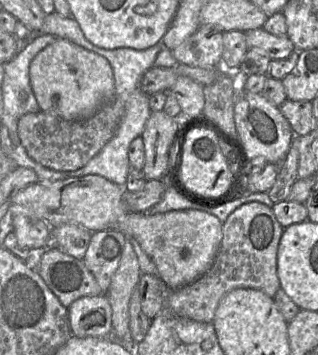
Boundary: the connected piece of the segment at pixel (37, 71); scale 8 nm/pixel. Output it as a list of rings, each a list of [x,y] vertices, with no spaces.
[[[57,38],[31,61],[30,84],[40,110],[65,120],[88,119],[115,97],[108,60],[63,38]]]

